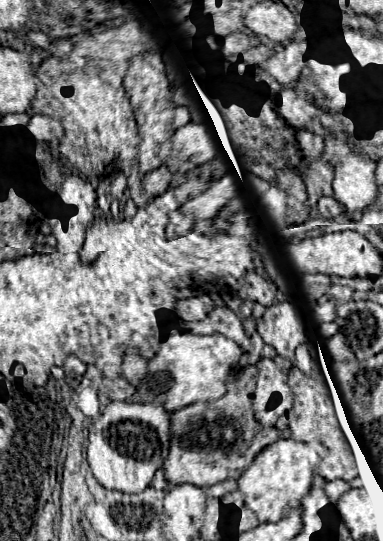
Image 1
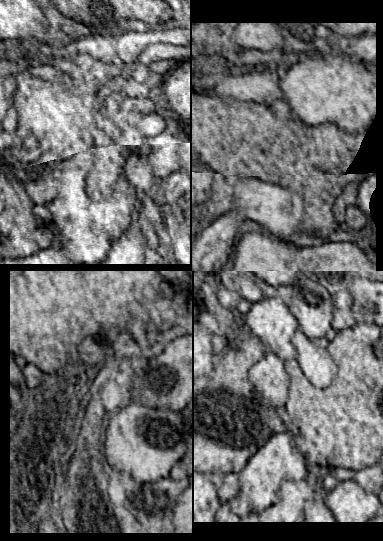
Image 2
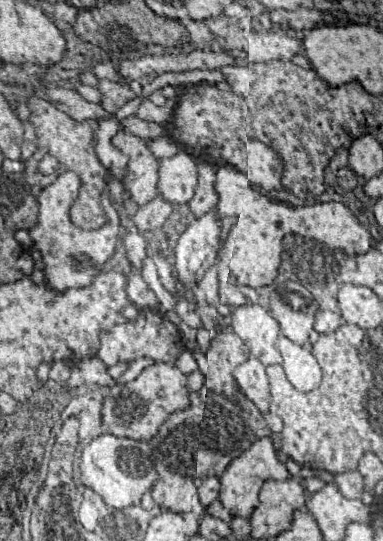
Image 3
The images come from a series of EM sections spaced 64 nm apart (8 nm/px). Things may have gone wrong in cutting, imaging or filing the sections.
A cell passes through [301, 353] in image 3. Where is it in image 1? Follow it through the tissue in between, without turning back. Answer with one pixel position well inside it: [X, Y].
[303, 359]

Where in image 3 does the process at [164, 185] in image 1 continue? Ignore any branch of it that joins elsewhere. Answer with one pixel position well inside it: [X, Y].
[151, 216]

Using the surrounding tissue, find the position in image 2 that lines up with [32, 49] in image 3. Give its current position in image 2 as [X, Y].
[15, 25]

